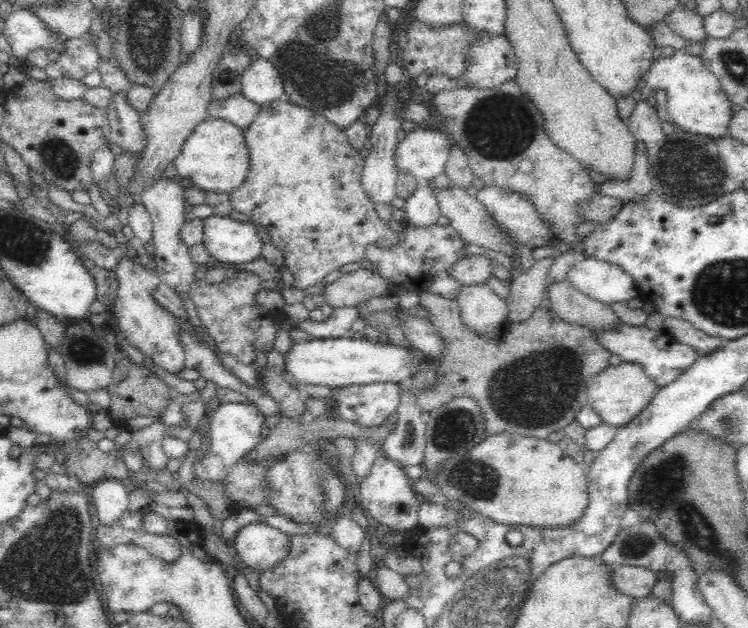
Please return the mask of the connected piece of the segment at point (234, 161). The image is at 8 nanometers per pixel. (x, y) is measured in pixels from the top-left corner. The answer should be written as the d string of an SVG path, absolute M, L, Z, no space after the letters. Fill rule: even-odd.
M206 117L188 135L180 154L173 160L176 174L188 178L193 186L204 191L232 192L244 182L248 172L248 147L243 130L228 121Z

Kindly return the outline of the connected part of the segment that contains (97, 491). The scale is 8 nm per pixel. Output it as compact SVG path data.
M118 479L96 481L92 488L92 504L95 522L109 525L116 522L129 509L129 490Z

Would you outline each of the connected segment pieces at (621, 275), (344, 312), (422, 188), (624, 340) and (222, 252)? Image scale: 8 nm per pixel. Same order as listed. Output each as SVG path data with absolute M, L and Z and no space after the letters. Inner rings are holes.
M580 258L566 279L581 294L609 307L638 297L636 283L622 267L594 258Z
M356 307L336 309L333 314L324 322L314 320L304 320L300 322L298 328L309 335L310 338L344 338L348 332L353 330L356 320L360 320L361 315Z
M418 182L416 190L405 200L405 213L408 222L420 228L434 226L441 217L436 195L430 182Z
M620 322L616 327L594 329L592 332L596 341L610 351L610 355L618 355L622 363L630 362L642 366L645 374L658 386L664 386L676 380L701 357L692 347L675 342L664 331L652 331L645 325L632 326Z
M214 214L202 221L201 243L212 258L232 265L262 258L260 251L265 238L263 233L256 235L256 226L252 222L243 223Z

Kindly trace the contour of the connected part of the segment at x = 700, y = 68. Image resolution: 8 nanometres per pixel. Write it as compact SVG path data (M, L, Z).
M675 50L670 56L662 55L652 61L643 79L648 88L666 93L668 119L680 130L714 138L728 132L732 102L722 90L718 77L703 65L701 56L690 55L684 50Z

